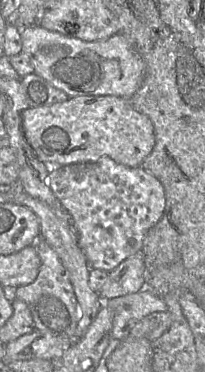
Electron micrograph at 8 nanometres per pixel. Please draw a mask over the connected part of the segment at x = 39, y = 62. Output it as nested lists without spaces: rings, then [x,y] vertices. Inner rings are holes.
[[[34,24],[22,28],[21,36],[22,53],[28,57],[34,72],[54,87],[64,91],[69,97],[112,95],[129,99],[143,83],[145,62],[123,33],[112,35],[104,40],[88,42]]]

